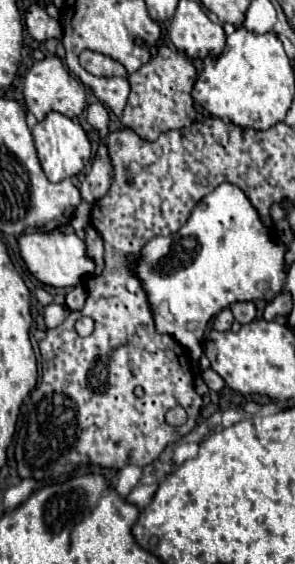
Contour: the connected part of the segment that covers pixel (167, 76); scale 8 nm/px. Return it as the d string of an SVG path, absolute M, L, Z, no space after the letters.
M161 45L157 55L151 57L147 65L139 71L127 75L131 93L127 99L127 107L121 115L123 127L135 131L143 141L155 141L161 133L169 129L189 127L195 121L195 101L191 97L191 89L195 85L197 73L189 59L179 55L175 49Z

